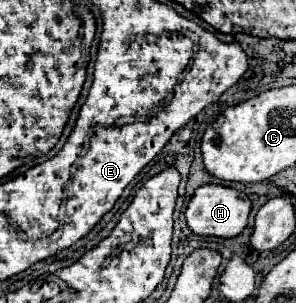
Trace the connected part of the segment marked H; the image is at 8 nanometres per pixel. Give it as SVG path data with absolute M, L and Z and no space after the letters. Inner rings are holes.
M203 185L191 197L185 211L185 219L187 219L189 229L195 235L231 239L231 237L237 237L247 227L249 211L251 211L251 201L245 193L233 187L223 187L223 185Z

